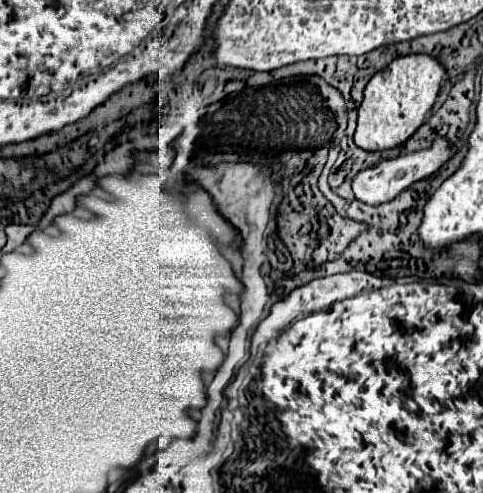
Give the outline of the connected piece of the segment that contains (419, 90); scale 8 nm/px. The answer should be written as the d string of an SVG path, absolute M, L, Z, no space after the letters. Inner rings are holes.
M429 54L401 56L385 66L385 70L379 70L363 92L363 102L357 112L355 144L369 152L401 146L425 122L425 116L441 88L443 76L445 68Z

